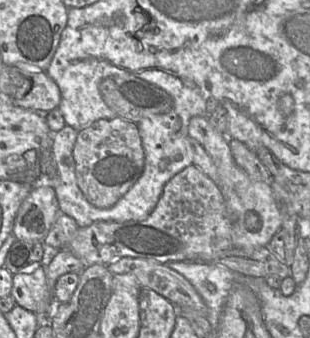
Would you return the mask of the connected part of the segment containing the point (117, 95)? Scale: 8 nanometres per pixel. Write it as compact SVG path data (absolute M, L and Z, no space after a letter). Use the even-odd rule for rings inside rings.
M136 76L105 78L99 89L118 117L136 124L150 115L168 113L173 107L173 99L165 90Z

